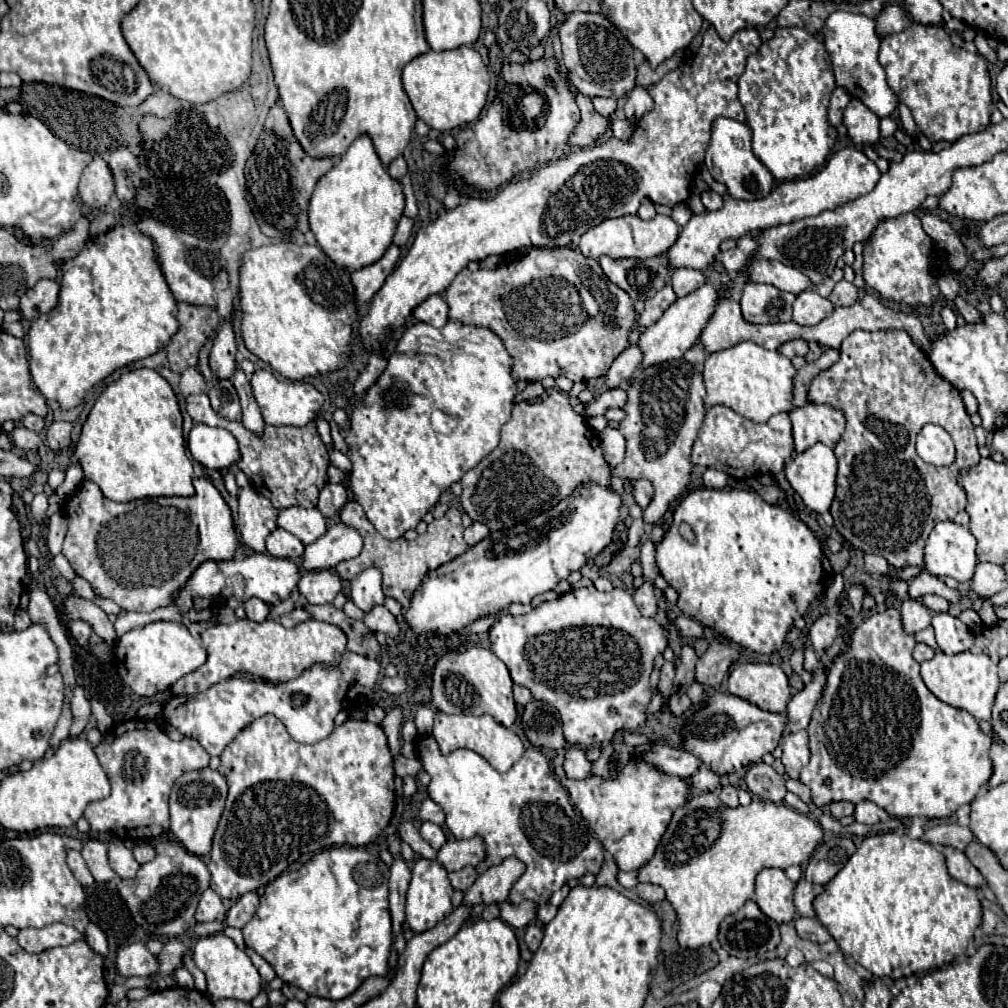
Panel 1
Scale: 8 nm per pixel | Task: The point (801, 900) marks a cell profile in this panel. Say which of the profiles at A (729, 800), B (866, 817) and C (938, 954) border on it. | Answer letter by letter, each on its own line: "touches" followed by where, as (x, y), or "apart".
A: apart
B: apart
C: touches (813, 899)

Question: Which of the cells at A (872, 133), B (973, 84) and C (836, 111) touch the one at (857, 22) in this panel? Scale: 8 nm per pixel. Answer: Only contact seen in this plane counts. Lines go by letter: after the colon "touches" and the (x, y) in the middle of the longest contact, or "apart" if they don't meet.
A: touches (866, 107)
B: touches (885, 72)
C: touches (845, 90)

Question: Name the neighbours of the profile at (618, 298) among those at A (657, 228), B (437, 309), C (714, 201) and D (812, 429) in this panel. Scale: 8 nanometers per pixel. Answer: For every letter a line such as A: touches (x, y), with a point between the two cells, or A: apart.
A: touches (584, 254)
B: touches (446, 303)
C: apart
D: apart

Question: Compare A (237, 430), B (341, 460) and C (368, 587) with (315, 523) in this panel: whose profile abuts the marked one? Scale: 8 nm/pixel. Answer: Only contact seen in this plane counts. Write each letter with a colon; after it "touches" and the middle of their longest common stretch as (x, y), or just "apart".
A: touches (298, 505)
B: apart
C: apart

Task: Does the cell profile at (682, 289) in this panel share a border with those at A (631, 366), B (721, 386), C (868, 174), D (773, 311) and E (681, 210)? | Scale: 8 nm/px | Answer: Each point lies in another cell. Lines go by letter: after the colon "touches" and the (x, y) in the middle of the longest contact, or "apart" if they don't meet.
A: apart
B: apart
C: touches (687, 267)
D: apart
E: apart

